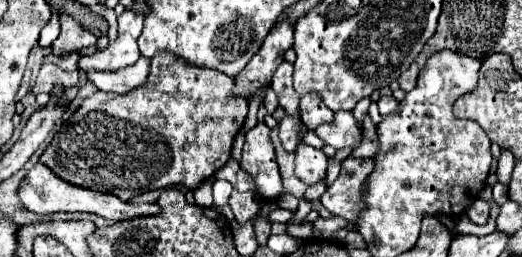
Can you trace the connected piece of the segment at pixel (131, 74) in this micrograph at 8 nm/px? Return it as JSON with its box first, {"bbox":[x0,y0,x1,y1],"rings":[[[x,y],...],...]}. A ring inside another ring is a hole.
{"bbox":[88,56,150,94],"rings":[[[142,56],[134,66],[122,68],[116,72],[94,72],[92,70],[88,72],[88,80],[104,92],[126,94],[142,86],[148,80],[148,74],[150,74],[150,58]]]}

